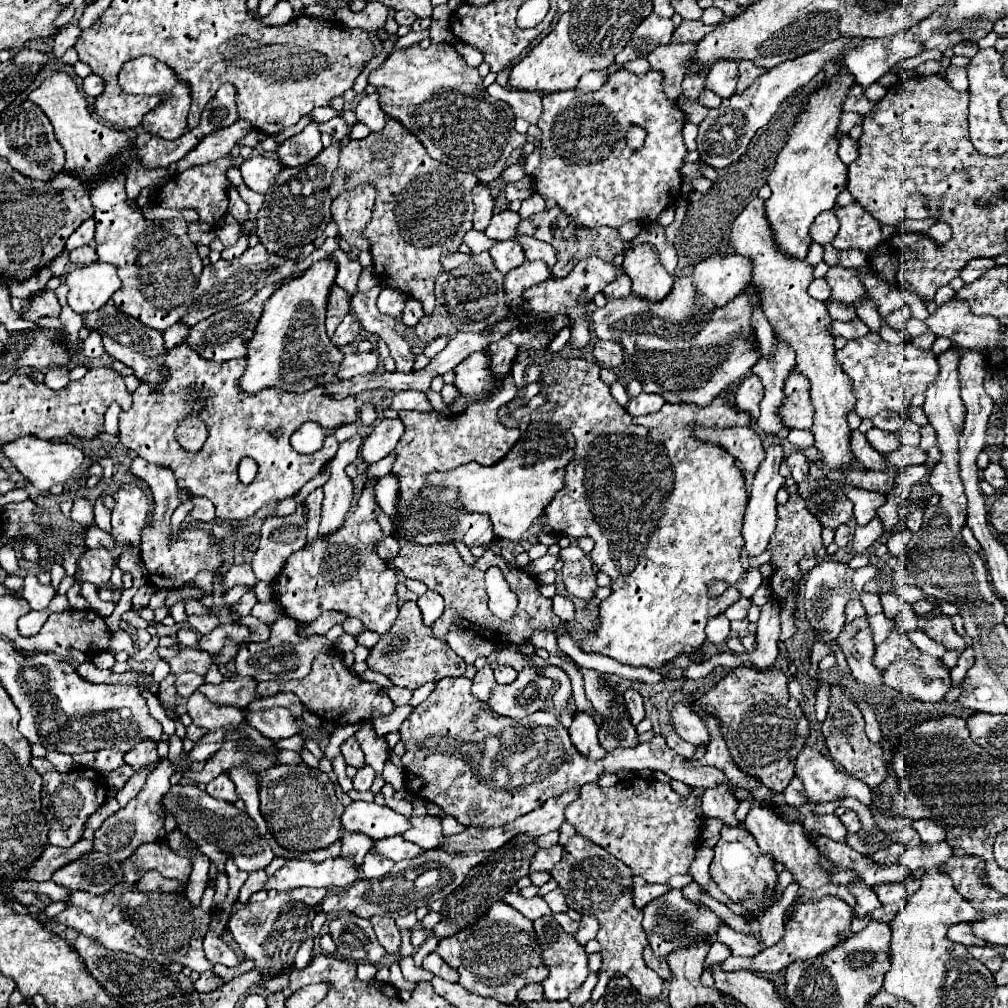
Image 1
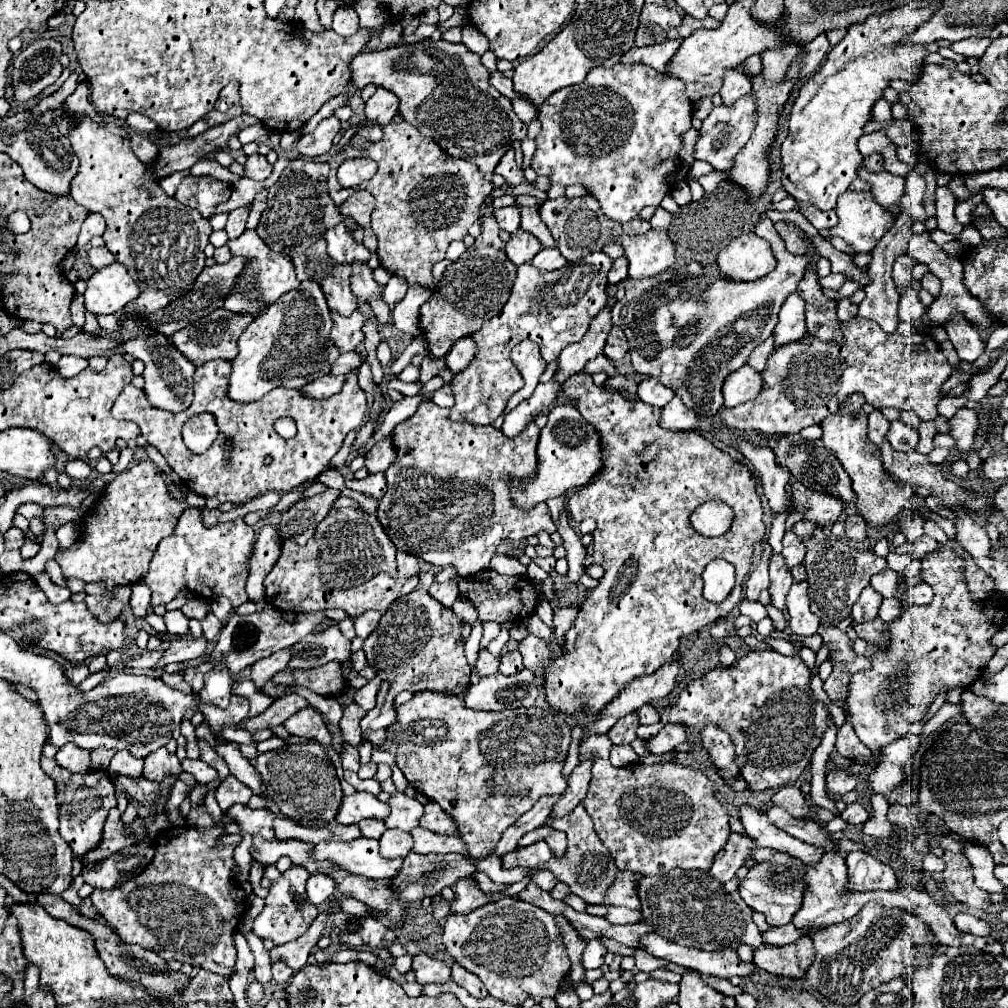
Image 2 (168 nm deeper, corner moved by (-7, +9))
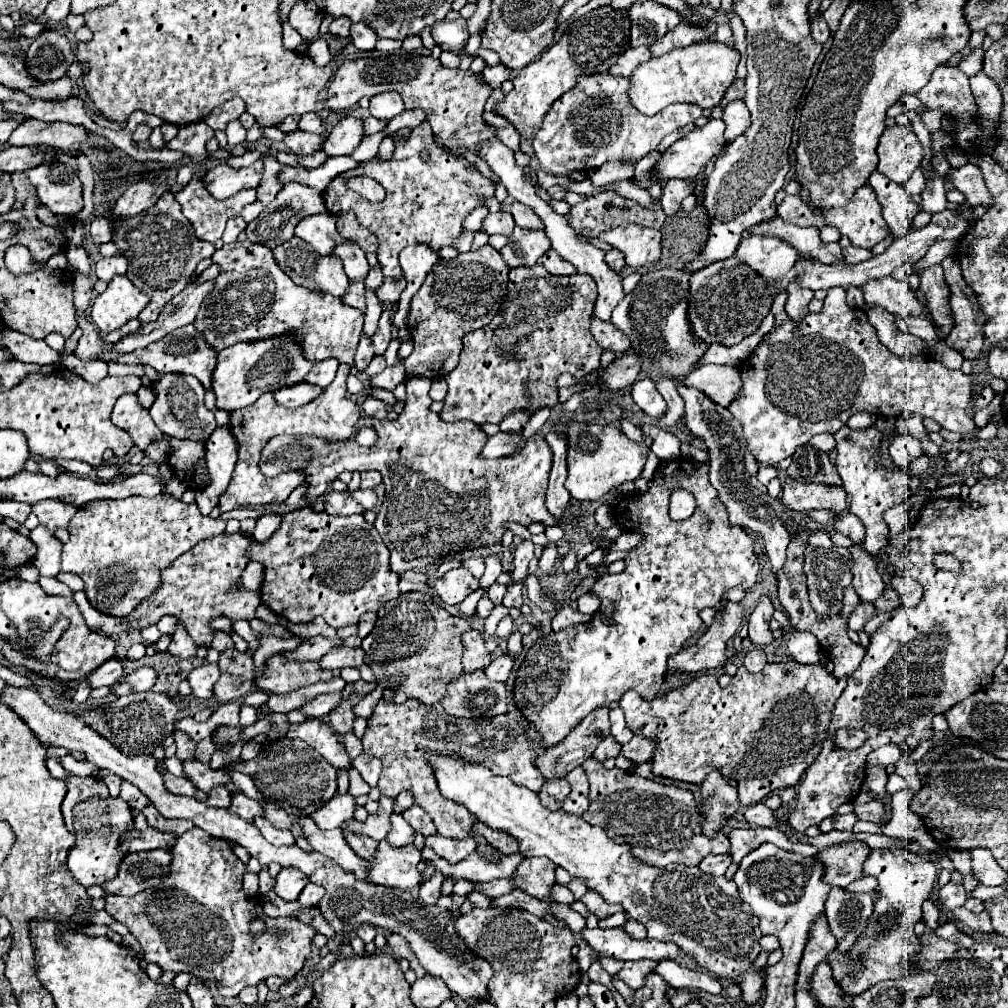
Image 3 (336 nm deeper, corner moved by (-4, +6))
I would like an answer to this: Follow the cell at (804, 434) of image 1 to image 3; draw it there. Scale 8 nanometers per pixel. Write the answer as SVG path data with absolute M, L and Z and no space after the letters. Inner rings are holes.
M816 434L816 438L812 438L810 444L816 446L816 448L820 448L820 450L824 450L824 452L832 452L834 450L834 438L832 438L832 434Z

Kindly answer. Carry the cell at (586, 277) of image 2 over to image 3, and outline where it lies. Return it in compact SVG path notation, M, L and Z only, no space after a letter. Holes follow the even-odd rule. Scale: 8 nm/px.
M536 264L530 268L512 268L508 294L504 298L504 306L500 306L498 314L484 328L472 330L462 338L462 354L458 366L448 374L448 398L444 398L444 410L440 418L444 422L456 420L472 420L474 424L498 424L508 412L518 408L530 408L532 412L540 406L556 406L558 404L558 386L556 380L560 374L568 372L576 380L584 380L584 376L598 368L598 360L602 354L600 344L590 334L590 318L596 302L596 284L588 274L572 274L572 276L552 276L544 270L544 266Z

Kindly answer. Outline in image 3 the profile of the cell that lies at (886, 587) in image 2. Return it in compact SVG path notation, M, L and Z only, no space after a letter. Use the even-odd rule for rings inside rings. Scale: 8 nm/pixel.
M852 514L840 516L838 522L836 522L836 530L842 532L844 536L848 536L856 546L862 546L862 542L864 542L864 526L856 516L852 516Z

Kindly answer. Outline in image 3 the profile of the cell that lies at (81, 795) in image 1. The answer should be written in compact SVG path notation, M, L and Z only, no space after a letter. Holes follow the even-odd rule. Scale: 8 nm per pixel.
M48 758L46 766L54 778L66 780L68 784L68 794L62 802L62 814L66 828L76 836L72 852L68 852L68 870L82 886L102 886L106 880L112 880L118 874L118 864L124 858L116 846L120 830L126 830L132 824L130 806L122 798L112 798L100 778L74 776L60 766L58 758Z

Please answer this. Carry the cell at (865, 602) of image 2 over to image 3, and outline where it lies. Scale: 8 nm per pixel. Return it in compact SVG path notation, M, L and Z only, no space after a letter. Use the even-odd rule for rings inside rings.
M852 546L850 552L854 558L852 586L858 592L862 602L874 602L876 598L880 598L880 594L884 590L882 576L876 570L876 560L866 550L862 550L860 546Z

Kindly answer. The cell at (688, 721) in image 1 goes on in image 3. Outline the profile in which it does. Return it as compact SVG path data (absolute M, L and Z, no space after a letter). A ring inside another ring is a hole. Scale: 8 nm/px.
M712 770L702 782L702 798L702 830L704 834L714 836L724 820L738 810L738 794L736 788L724 780L720 770Z

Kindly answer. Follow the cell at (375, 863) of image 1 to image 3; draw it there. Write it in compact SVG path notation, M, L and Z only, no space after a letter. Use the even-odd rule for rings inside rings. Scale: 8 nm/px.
M394 814L392 816L392 830L388 832L386 840L394 848L408 846L408 844L414 842L414 830L412 830L412 826L400 814Z

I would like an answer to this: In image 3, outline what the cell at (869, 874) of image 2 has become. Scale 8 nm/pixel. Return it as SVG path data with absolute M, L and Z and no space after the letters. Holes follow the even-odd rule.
M832 886L826 900L826 918L832 934L838 940L838 952L850 950L856 938L862 934L868 916L874 910L874 900L878 892L848 892L844 888Z

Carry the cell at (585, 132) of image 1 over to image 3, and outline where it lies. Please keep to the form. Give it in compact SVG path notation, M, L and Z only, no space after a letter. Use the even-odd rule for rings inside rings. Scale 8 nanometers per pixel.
M612 74L580 76L578 84L550 106L534 136L532 146L540 168L546 174L570 176L574 170L600 168L610 158L618 158L622 164L638 162L648 152L656 150L666 134L702 116L700 106L686 102L674 102L656 116L644 116L630 104L630 86L630 78L616 78Z

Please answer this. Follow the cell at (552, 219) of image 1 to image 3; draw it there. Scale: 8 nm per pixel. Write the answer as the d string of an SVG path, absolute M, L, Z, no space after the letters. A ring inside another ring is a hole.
M608 190L608 192L598 192L598 194L578 202L578 204L574 204L574 208L566 214L566 218L568 218L568 224L576 230L576 234L580 234L580 238L586 238L586 242L590 242L600 232L612 230L612 228L618 228L618 226L638 224L638 226L648 226L648 228L660 228L666 216L664 216L658 200L654 202L654 208L644 208L644 206L636 204L634 200L622 198L620 194Z

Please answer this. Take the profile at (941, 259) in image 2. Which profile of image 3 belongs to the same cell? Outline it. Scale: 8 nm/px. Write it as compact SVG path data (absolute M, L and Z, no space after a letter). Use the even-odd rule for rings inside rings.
M872 172L872 176L868 178L868 186L872 186L872 190L876 192L878 202L882 204L884 220L890 226L892 234L900 238L904 238L904 234L910 234L912 218L918 212L918 204L912 202L910 194L880 172Z

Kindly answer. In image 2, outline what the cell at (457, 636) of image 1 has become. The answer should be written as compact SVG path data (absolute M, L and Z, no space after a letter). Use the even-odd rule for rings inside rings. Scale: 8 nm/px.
M445 581L445 583L433 583L429 587L429 595L435 597L439 603L443 603L445 607L451 607L453 601L459 597L459 589L457 589L457 581Z

